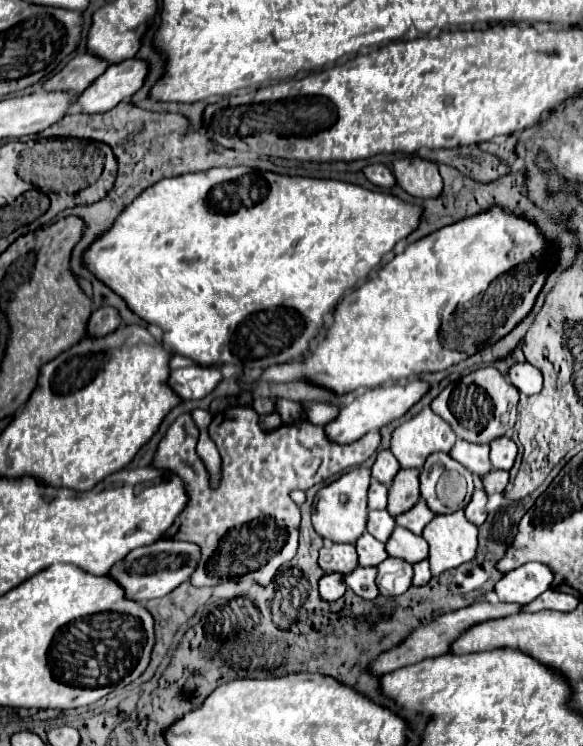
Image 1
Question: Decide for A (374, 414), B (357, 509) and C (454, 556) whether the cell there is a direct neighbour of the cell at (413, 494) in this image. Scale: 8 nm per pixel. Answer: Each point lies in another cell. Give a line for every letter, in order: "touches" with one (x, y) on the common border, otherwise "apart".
A: apart
B: apart
C: apart

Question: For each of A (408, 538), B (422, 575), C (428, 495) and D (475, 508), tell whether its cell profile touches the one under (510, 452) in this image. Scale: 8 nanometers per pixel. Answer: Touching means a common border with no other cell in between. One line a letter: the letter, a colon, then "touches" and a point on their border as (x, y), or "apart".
A: apart
B: apart
C: apart
D: apart

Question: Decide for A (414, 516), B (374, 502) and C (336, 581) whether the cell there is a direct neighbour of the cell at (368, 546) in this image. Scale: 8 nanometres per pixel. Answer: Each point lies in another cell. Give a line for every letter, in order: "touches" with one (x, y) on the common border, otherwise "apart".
A: apart
B: apart
C: apart

